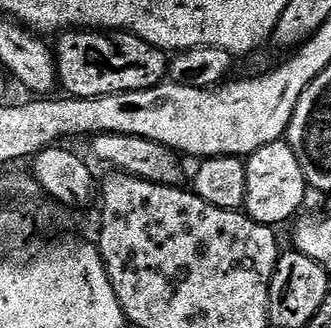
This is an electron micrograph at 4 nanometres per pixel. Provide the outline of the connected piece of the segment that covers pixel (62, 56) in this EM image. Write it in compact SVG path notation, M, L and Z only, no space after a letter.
M67 31L62 34L63 37L59 41L59 46L54 46L53 54L55 57L55 66L59 72L59 85L64 94L72 97L104 97L105 95L113 95L114 93L124 93L125 91L141 91L142 89L152 89L155 85L164 84L165 78L169 73L169 57L166 52L157 47L153 47L149 43L145 43L145 39L141 39L137 35L126 31Z

